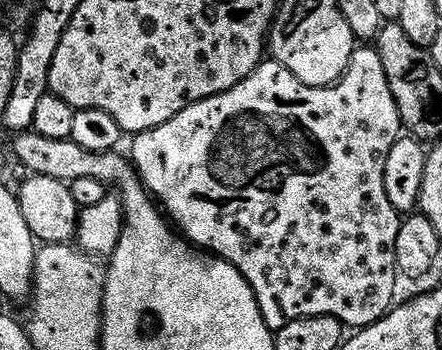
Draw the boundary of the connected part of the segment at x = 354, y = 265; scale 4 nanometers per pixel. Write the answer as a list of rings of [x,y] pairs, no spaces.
[[[354,46],[347,69],[330,87],[312,87],[303,85],[291,69],[283,69],[279,61],[265,57],[257,64],[239,85],[231,85],[223,93],[203,97],[175,113],[171,121],[155,125],[146,131],[138,131],[132,136],[133,144],[127,150],[128,158],[137,168],[141,184],[163,208],[164,214],[175,224],[176,230],[190,243],[226,259],[232,267],[251,285],[255,301],[263,313],[263,321],[270,331],[276,333],[292,319],[305,319],[309,315],[330,315],[349,329],[360,329],[385,316],[385,312],[394,306],[393,290],[399,284],[395,265],[395,233],[399,233],[402,216],[387,201],[387,192],[383,189],[383,164],[387,162],[387,149],[395,145],[403,128],[391,85],[387,85],[387,73],[379,62],[376,46]]]

